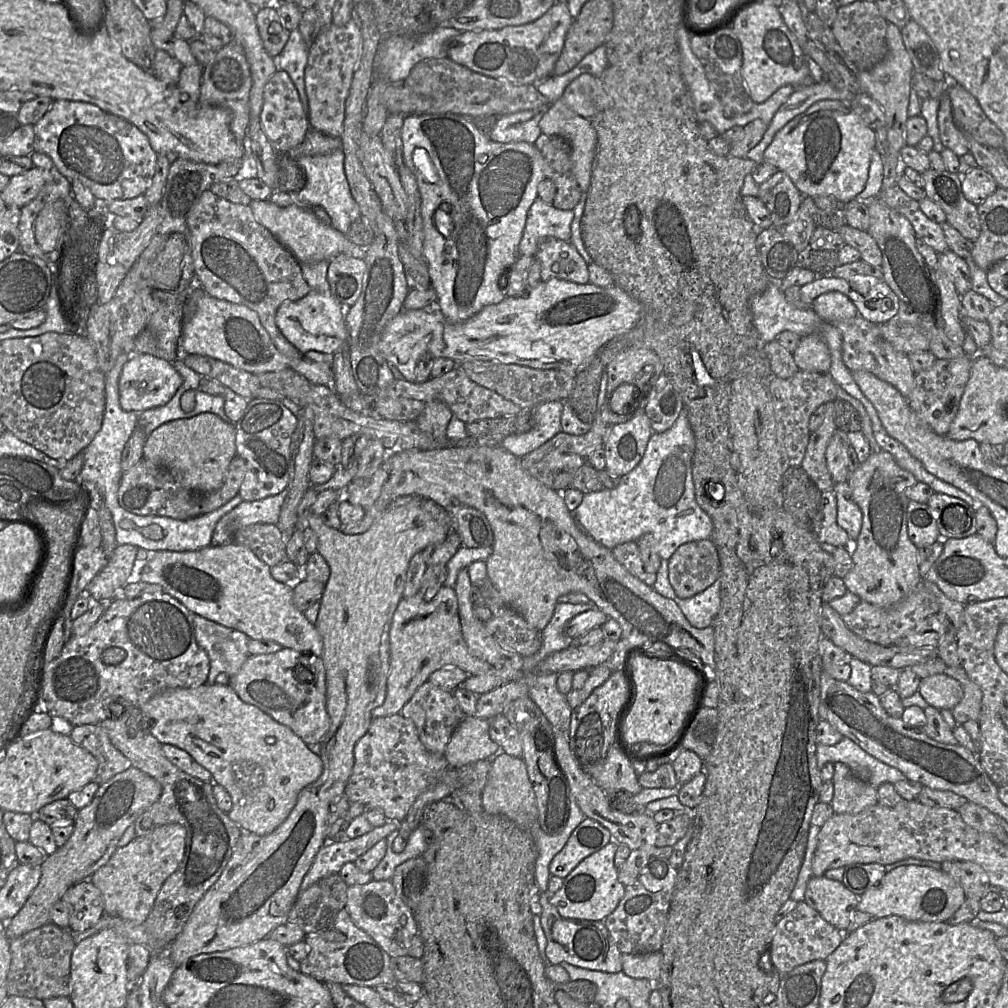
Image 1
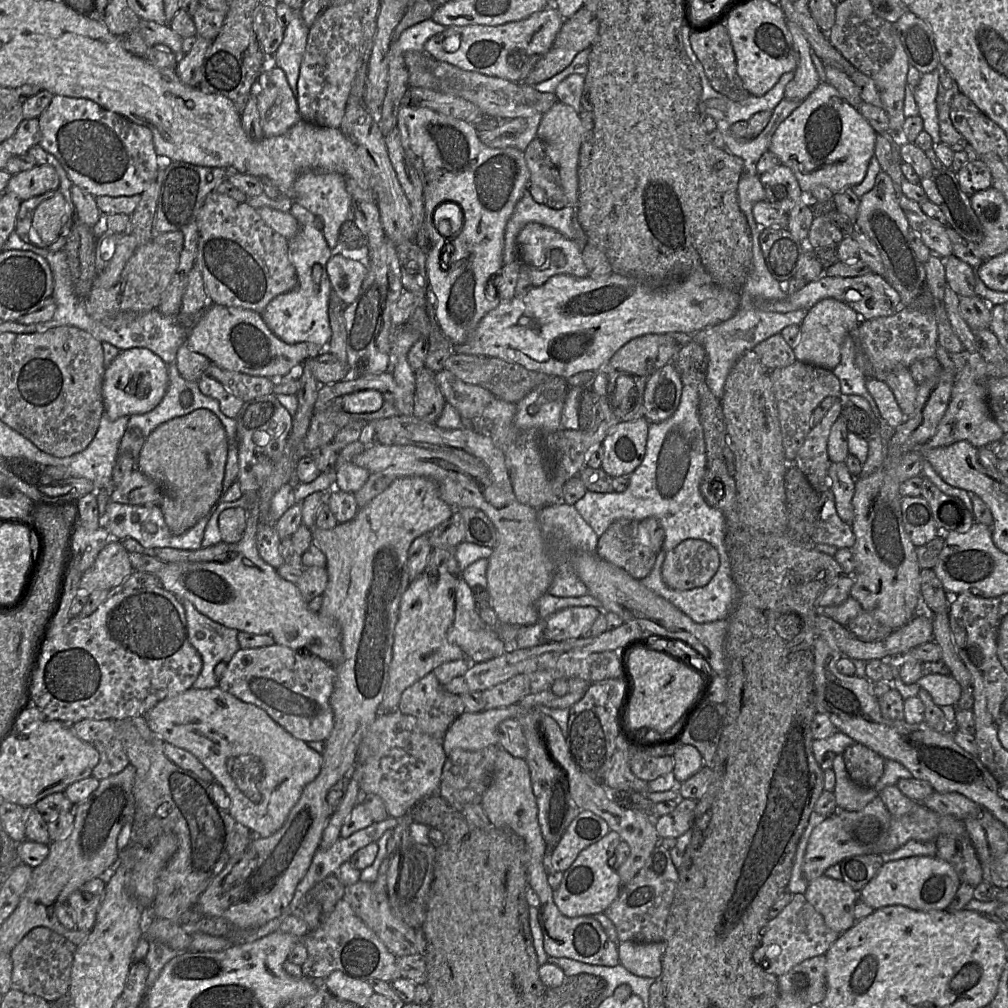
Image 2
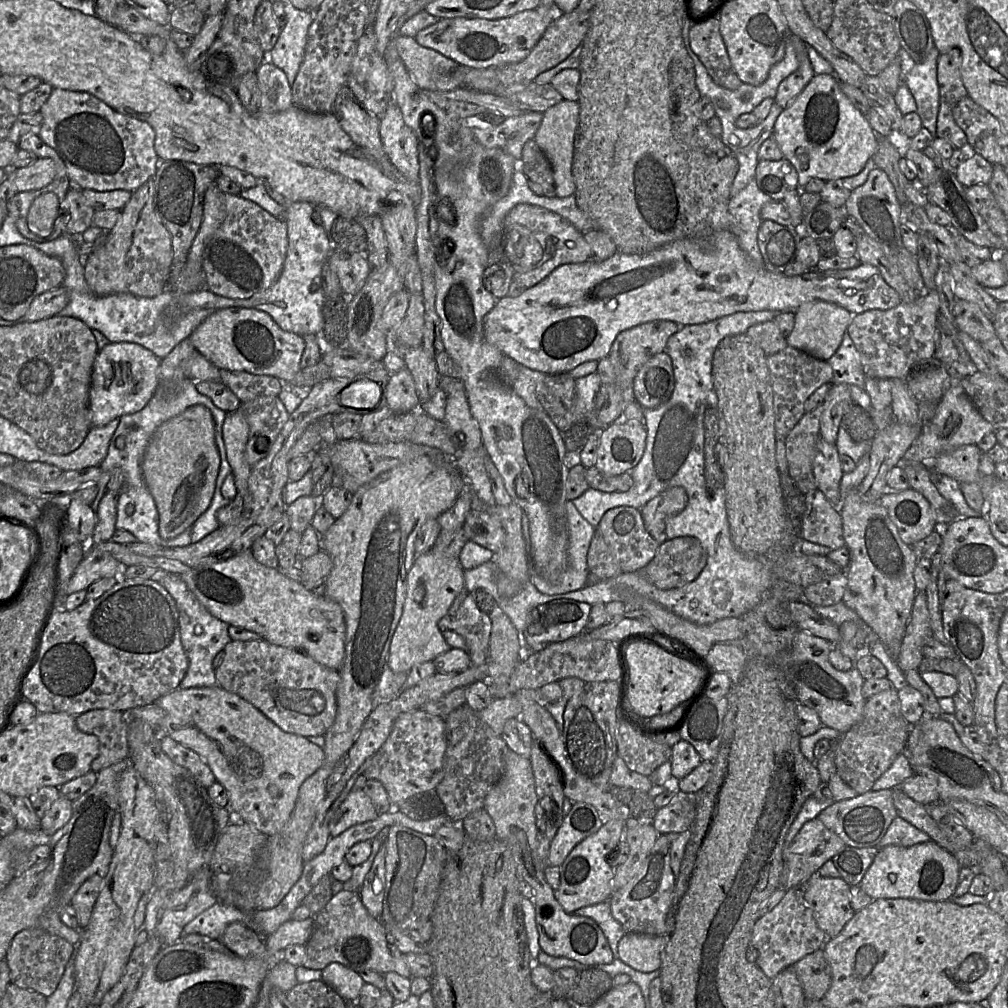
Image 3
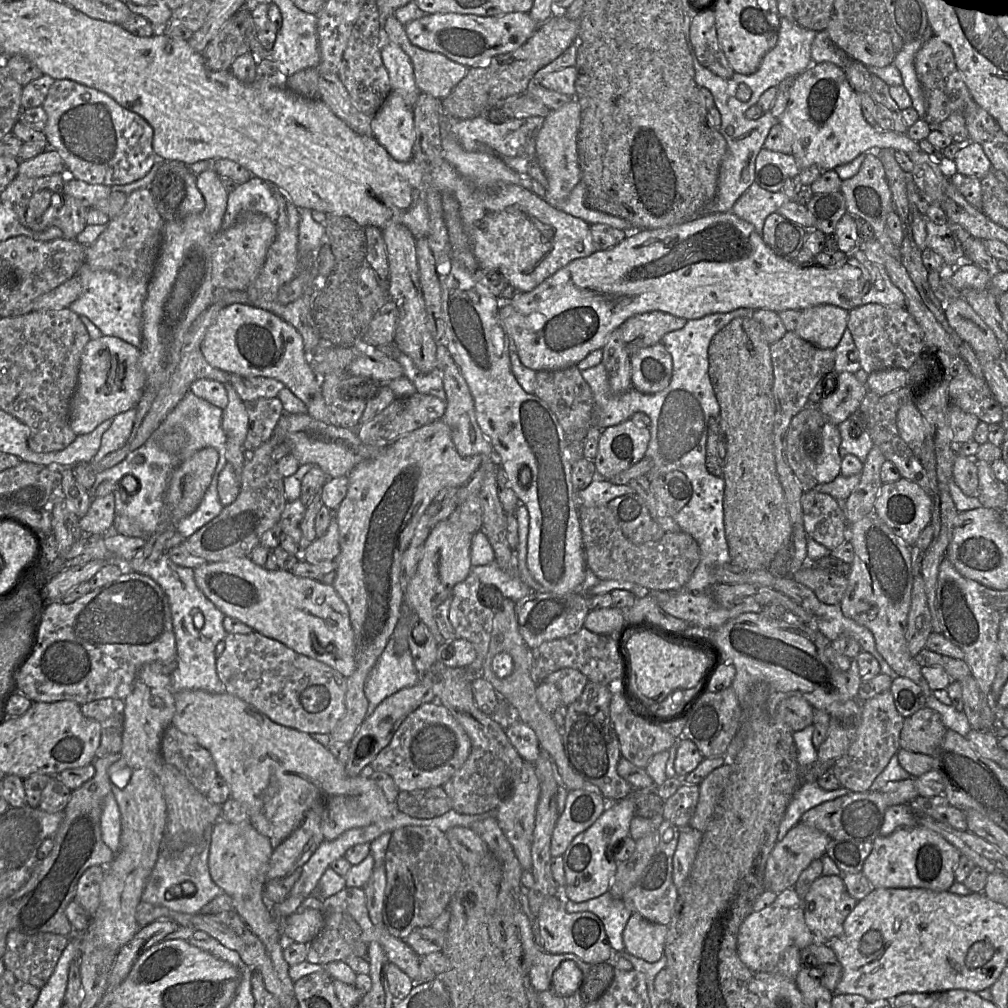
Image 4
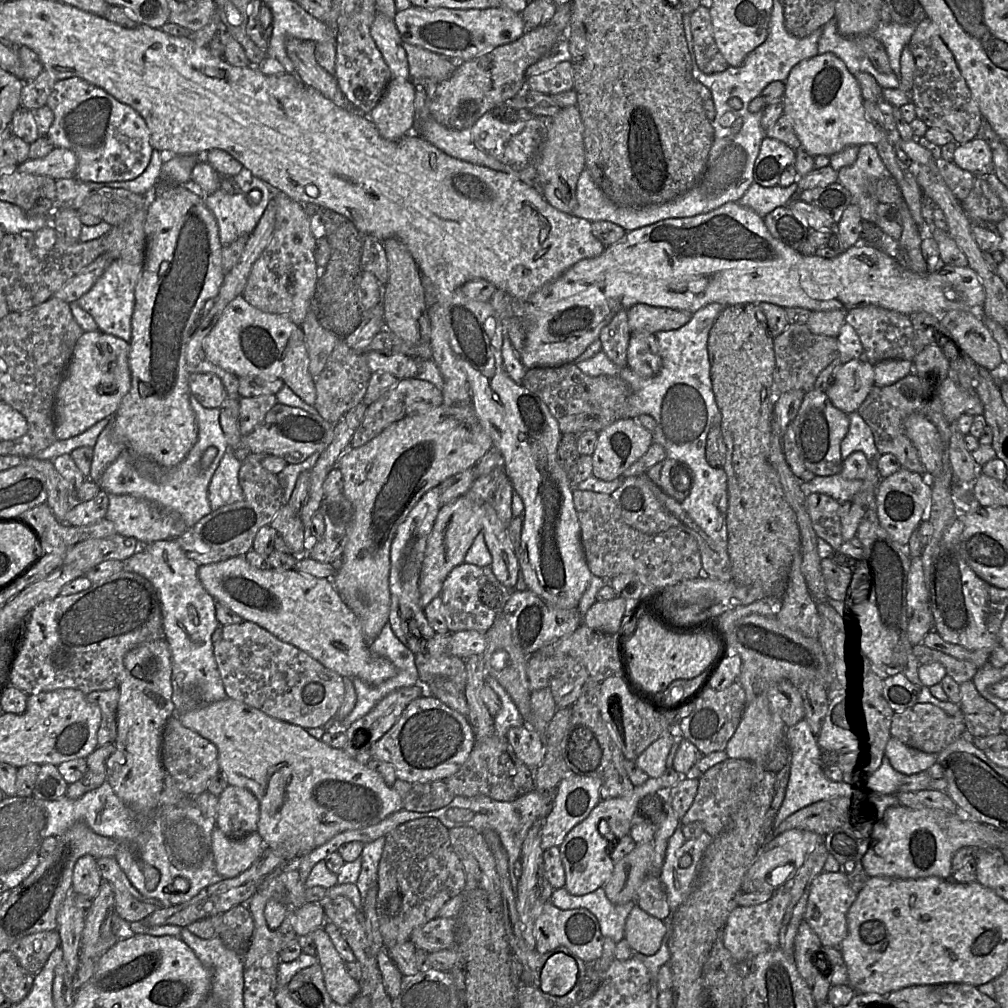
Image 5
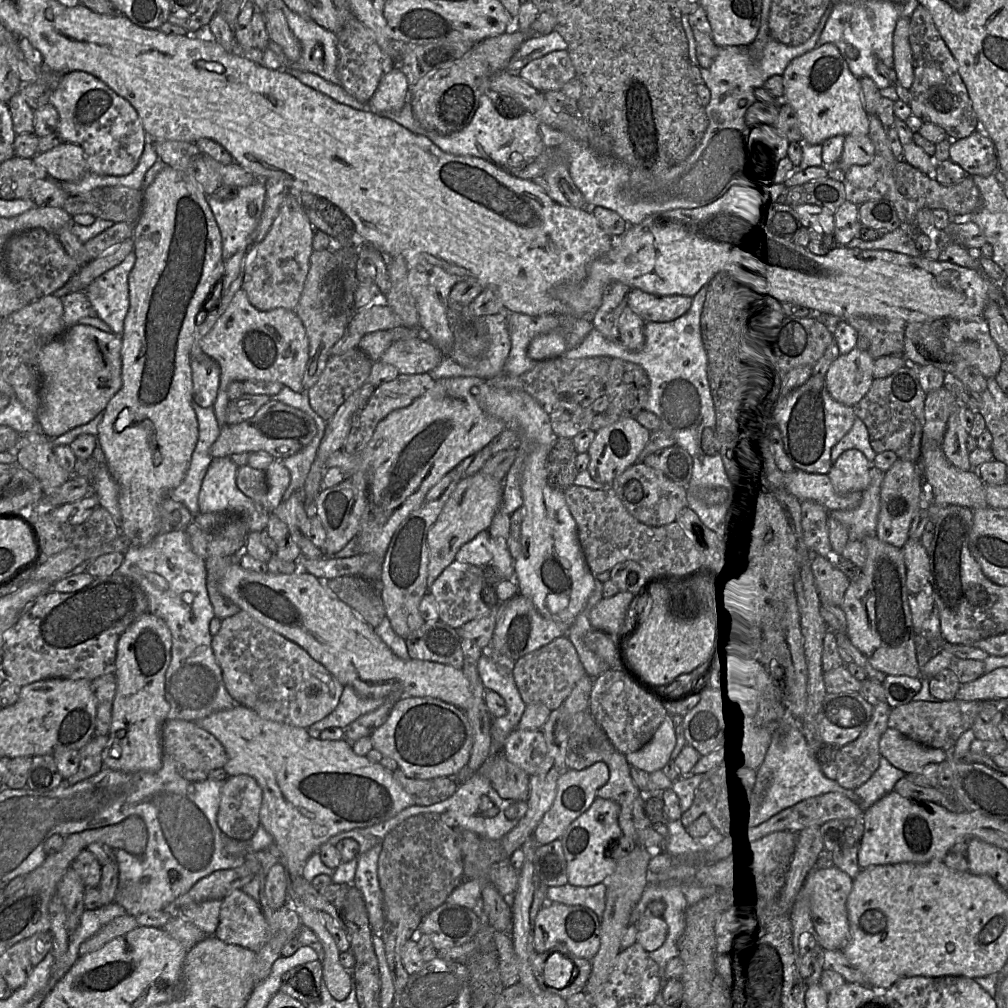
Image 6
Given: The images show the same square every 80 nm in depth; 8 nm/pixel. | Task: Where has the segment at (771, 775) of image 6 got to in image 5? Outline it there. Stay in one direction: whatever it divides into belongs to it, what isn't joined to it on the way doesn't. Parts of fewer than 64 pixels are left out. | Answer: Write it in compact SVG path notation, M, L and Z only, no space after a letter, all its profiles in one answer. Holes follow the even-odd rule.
M804 719L793 726L785 728L784 742L790 752L790 771L785 796L775 817L775 827L803 807L835 797L850 797L866 802L872 808L874 821L881 819L893 805L898 804L896 797L881 797L877 794L869 793L863 788L853 788L842 782L828 780L820 766L821 750L817 744L816 736Z

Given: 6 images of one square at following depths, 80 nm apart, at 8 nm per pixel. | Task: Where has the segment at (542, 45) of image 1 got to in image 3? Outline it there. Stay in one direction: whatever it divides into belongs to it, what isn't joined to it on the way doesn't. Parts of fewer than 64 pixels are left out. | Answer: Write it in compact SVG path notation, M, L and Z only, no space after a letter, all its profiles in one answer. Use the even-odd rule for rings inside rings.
M555 6L526 10L501 19L440 18L415 36L425 48L439 52L461 66L475 69L517 63L525 59L537 44L546 28L558 14Z

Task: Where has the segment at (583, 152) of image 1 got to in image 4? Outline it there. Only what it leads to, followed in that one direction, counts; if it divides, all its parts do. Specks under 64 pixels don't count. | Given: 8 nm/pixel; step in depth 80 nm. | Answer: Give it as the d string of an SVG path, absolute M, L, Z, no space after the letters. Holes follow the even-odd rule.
M572 99L557 110L551 111L545 118L537 136L535 159L547 178L545 200L556 206L564 202L581 180L578 164L577 136L580 127L580 106Z

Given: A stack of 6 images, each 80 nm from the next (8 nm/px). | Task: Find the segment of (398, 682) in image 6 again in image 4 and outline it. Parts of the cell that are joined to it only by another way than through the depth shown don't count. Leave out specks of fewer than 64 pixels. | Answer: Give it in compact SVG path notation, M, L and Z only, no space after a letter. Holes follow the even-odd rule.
M249 557L201 565L194 569L194 579L203 594L225 616L236 618L295 652L327 664L346 678L354 672L355 640L349 611L330 582L298 577L279 568L266 570L253 563Z

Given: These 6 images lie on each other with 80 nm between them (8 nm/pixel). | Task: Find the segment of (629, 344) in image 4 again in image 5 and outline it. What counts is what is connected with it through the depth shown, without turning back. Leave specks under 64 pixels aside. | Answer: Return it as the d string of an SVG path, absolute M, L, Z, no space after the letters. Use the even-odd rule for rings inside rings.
M636 304L627 310L631 332L642 331L656 335L661 331L676 330L684 326L692 313L647 304Z

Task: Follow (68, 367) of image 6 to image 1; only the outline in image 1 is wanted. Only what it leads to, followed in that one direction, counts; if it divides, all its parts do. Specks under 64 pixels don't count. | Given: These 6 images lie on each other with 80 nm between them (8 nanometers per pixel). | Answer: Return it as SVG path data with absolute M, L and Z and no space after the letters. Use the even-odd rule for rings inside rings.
M135 353L125 361L118 381L119 402L123 410L140 413L165 405L183 383L171 362L147 353Z

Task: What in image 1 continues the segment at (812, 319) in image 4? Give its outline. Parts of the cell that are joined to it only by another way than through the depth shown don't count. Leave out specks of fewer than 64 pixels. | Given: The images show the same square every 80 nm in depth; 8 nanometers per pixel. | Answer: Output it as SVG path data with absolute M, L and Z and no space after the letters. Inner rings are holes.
M839 291L821 294L811 307L821 319L830 323L853 318L859 313L854 303ZM817 334L801 337L793 356L799 370L825 373L830 370L829 348Z

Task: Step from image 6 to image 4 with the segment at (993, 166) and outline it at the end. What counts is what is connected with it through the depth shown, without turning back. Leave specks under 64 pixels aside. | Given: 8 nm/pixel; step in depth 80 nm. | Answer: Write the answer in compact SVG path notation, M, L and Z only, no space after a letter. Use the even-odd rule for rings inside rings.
M970 142L961 148L956 154L954 167L947 169L978 179L982 179L989 172L993 172L989 158L982 146L976 142Z

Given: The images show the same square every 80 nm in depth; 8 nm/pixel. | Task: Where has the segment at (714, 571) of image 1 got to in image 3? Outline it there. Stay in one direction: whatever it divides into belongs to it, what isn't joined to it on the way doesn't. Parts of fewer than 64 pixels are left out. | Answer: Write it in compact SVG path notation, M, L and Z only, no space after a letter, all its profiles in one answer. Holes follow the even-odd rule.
M676 537L662 542L643 575L657 588L680 588L695 580L707 563L707 552L695 537Z

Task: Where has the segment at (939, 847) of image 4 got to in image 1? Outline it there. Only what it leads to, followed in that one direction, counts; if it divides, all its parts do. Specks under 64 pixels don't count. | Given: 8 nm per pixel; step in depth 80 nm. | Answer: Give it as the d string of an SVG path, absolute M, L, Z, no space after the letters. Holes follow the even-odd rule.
M909 864L886 872L877 886L859 896L857 910L873 918L897 915L909 921L939 922L947 921L965 899L959 883L941 868Z

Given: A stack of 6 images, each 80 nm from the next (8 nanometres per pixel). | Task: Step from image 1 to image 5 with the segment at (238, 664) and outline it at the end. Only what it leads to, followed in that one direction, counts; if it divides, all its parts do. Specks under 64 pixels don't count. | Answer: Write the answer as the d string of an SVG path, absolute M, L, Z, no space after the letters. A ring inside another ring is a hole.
M177 538L157 540L144 547L140 544L140 549L124 561L124 570L146 578L158 593L165 639L171 653L172 702L176 715L227 698L212 641L213 632L221 624L216 618L215 599L198 577L199 567L198 563L186 555Z

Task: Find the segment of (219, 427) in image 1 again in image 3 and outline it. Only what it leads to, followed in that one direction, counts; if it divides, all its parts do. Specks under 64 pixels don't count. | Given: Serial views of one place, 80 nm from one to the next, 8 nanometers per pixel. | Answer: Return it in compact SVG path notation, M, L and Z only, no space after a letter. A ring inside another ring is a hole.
M191 406L159 426L144 452L141 470L159 513L159 535L171 540L190 530L211 504L221 458L215 442L215 423L204 406Z

